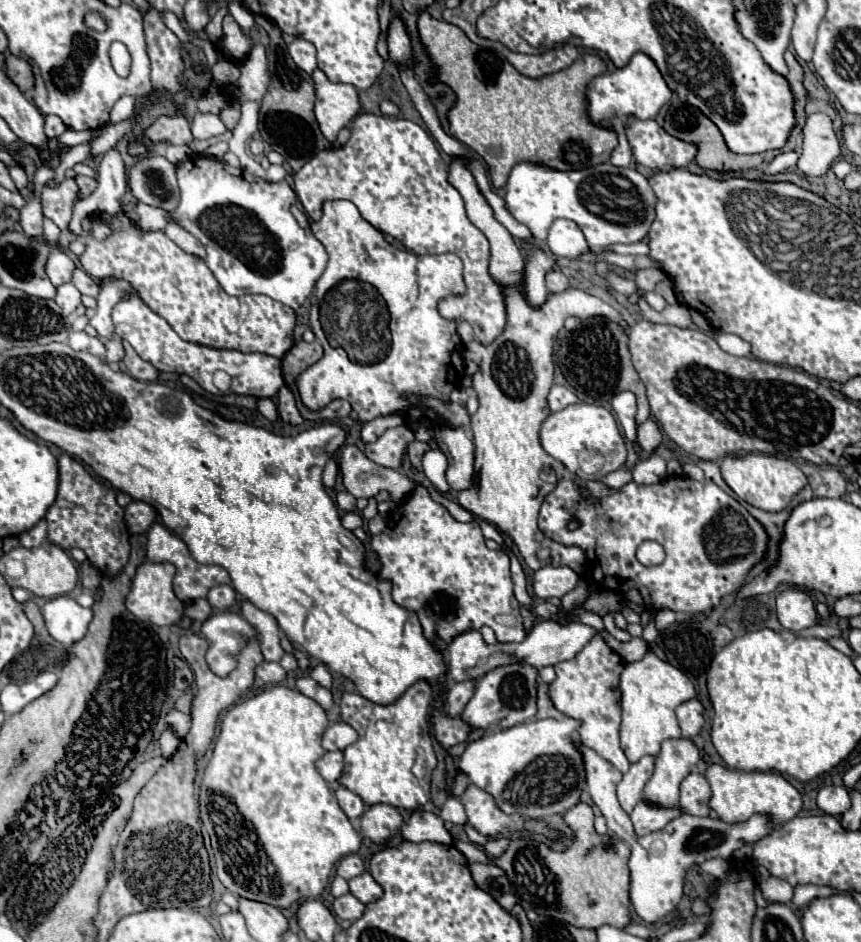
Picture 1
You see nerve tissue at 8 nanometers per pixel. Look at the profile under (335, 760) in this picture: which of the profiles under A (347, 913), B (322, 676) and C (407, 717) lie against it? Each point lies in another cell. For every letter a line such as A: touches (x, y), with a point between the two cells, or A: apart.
A: apart
B: apart
C: touches (343, 767)

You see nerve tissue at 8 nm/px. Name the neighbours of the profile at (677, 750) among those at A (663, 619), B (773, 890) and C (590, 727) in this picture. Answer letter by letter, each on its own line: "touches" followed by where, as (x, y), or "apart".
A: apart
B: apart
C: apart

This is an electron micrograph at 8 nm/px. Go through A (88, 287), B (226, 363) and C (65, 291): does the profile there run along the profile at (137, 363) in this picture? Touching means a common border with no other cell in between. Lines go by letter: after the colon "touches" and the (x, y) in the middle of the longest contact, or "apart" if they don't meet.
A: apart
B: touches (141, 357)
C: apart

